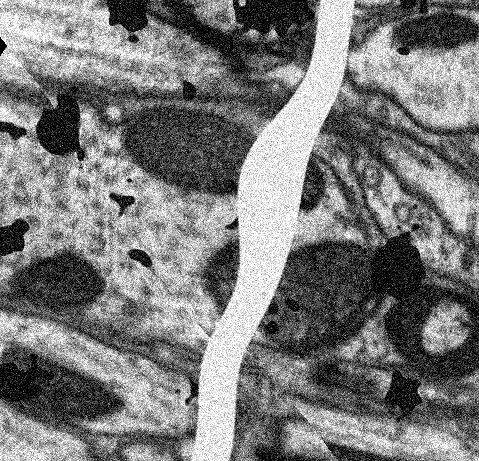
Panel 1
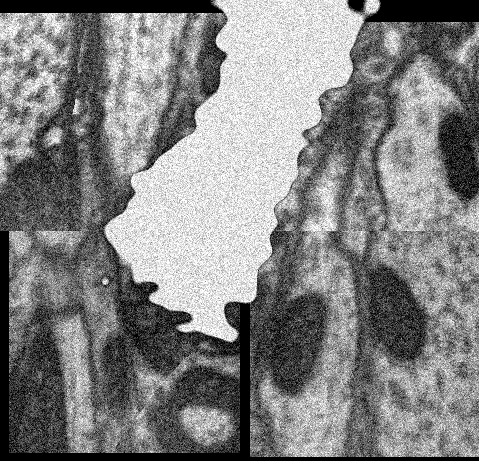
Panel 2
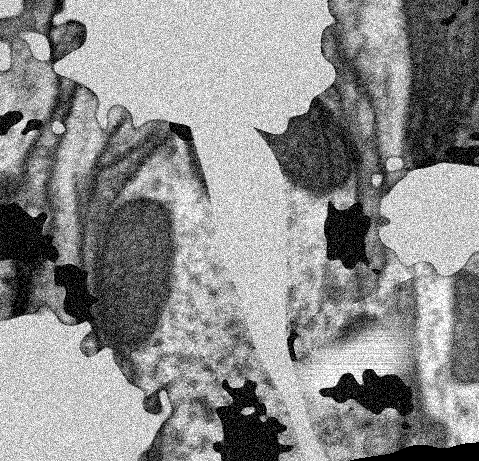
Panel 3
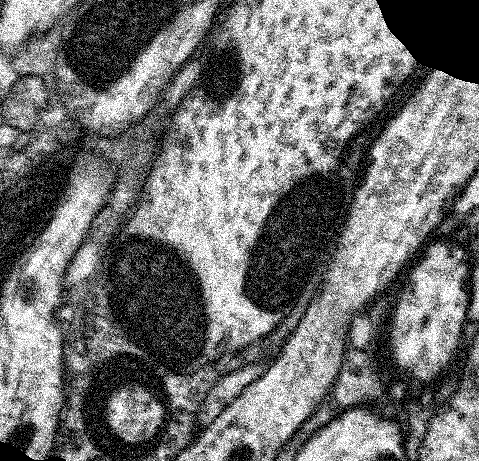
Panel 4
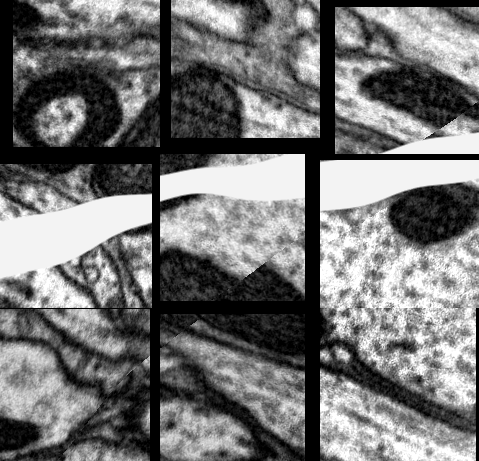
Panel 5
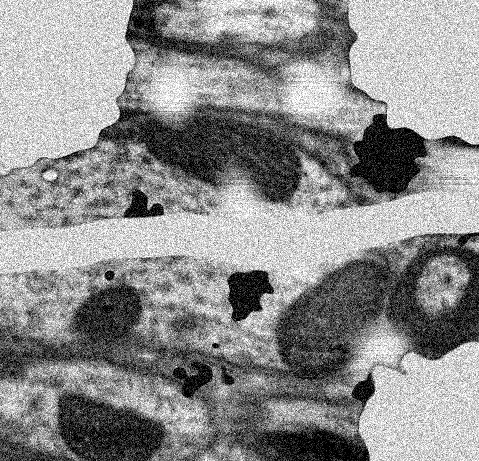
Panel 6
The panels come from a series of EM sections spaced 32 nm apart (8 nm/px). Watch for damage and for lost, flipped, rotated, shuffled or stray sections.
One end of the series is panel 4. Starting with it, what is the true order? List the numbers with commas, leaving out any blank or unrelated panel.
4, 6, 3, 5, 1, 2

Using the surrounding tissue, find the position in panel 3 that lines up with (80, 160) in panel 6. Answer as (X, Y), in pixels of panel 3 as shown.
(209, 395)

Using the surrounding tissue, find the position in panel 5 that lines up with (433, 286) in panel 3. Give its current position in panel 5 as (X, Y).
(368, 113)

